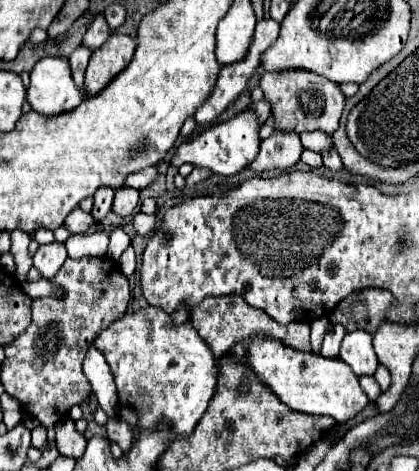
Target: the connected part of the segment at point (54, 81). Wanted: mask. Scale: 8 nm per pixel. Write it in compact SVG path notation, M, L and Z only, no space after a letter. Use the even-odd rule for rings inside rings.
M43 57L31 71L31 85L27 89L27 101L31 109L43 115L65 113L81 105L85 93L75 85L71 77L69 59Z

